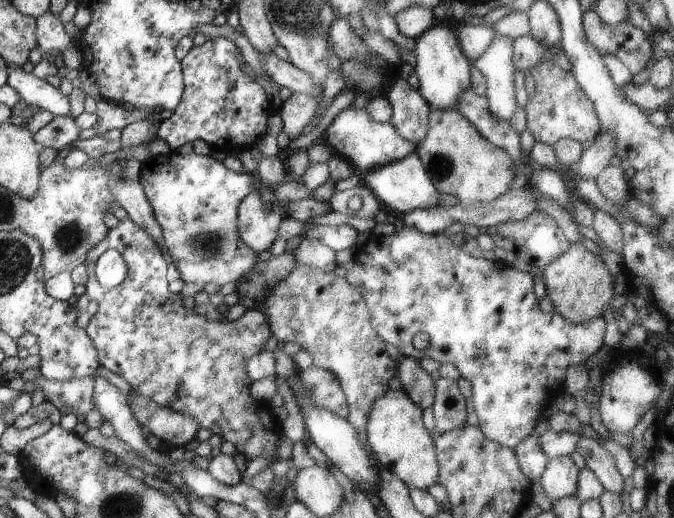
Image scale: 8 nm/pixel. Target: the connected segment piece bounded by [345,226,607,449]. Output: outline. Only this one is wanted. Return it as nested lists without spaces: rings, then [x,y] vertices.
[[[405,226],[398,230],[397,233],[390,234],[390,236],[371,237],[364,246],[356,250],[355,254],[355,266],[352,270],[348,270],[345,278],[348,278],[348,282],[352,282],[352,286],[360,286],[364,300],[366,300],[367,306],[371,310],[372,325],[378,332],[379,338],[394,345],[404,357],[407,356],[404,354],[410,354],[411,357],[416,356],[416,354],[410,352],[410,342],[413,342],[416,334],[429,336],[430,346],[426,346],[422,350],[422,356],[429,357],[439,363],[453,364],[460,371],[461,378],[470,381],[475,407],[474,412],[478,417],[479,428],[488,439],[498,442],[501,446],[516,449],[516,446],[519,446],[519,443],[523,442],[524,438],[535,432],[539,418],[545,416],[550,404],[566,393],[565,381],[568,368],[578,366],[578,364],[585,364],[588,358],[596,354],[606,343],[607,320],[605,318],[594,318],[587,324],[575,324],[557,313],[544,314],[540,310],[540,306],[538,306],[538,300],[534,300],[536,298],[534,290],[532,290],[534,280],[532,280],[533,276],[530,276],[530,273],[502,266],[500,260],[495,262],[476,260],[474,256],[470,256],[462,248],[458,248],[450,240],[450,236],[446,236],[446,234],[424,234],[422,231],[416,230],[416,227]]]

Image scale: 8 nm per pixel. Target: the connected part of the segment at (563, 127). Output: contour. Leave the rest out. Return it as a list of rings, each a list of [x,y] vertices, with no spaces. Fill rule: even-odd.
[[[540,62],[531,69],[536,88],[530,92],[526,103],[527,129],[534,139],[548,145],[554,145],[562,138],[570,138],[584,144],[584,140],[594,140],[600,132],[599,116],[596,116],[595,104],[584,93],[571,72],[558,68],[552,62]]]

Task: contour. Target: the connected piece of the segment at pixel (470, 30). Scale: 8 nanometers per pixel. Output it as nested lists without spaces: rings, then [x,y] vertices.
[[[452,23],[452,26],[456,32],[456,38],[459,39],[459,46],[471,63],[479,60],[496,36],[495,26],[489,27],[484,24],[473,26],[466,23]]]

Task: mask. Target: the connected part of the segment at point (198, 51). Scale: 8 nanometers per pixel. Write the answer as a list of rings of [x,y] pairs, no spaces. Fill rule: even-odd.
[[[210,38],[202,46],[193,47],[184,56],[184,83],[186,89],[183,101],[174,112],[163,116],[158,137],[169,146],[170,151],[176,151],[181,146],[195,140],[203,140],[214,150],[235,154],[240,149],[264,142],[268,134],[272,134],[272,116],[278,113],[276,102],[268,95],[268,90],[248,76],[242,69],[240,59],[241,50],[233,40],[227,38]]]

